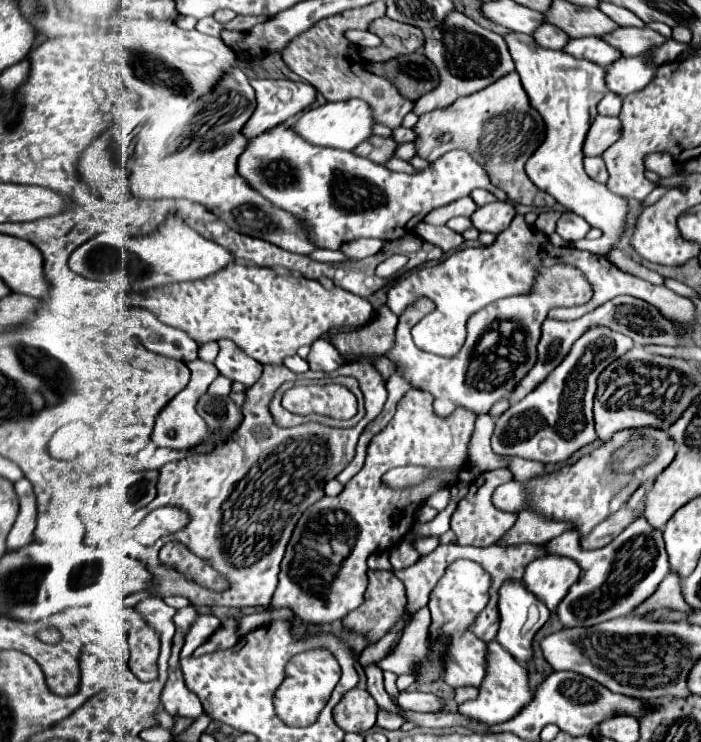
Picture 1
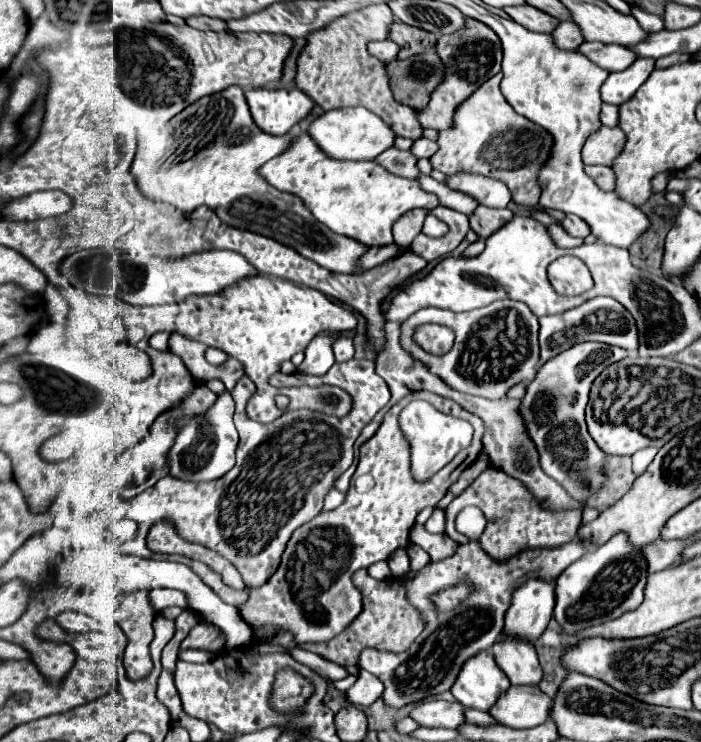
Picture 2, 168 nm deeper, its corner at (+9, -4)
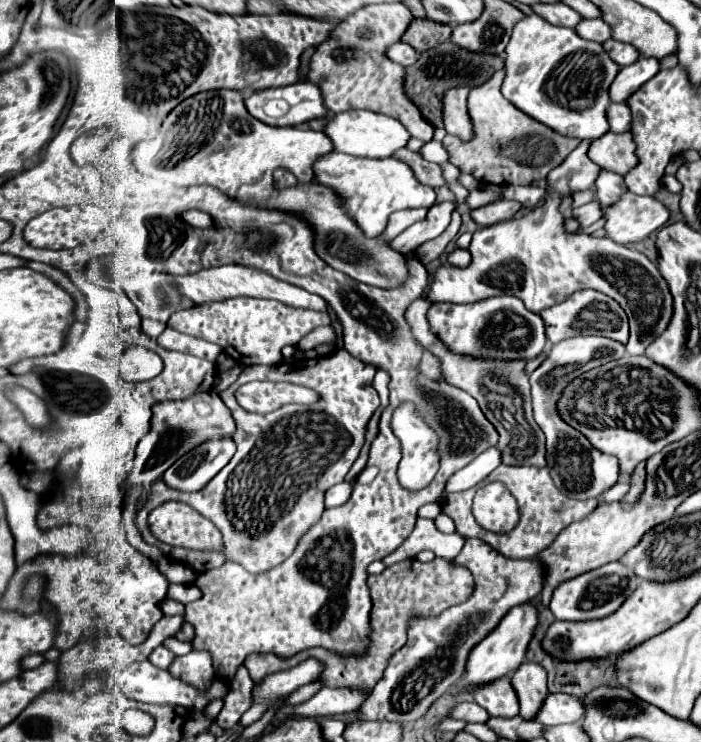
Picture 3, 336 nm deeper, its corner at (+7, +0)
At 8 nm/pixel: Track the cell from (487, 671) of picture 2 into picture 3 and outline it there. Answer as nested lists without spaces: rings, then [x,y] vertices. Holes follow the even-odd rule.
[[[497,680],[497,684],[489,684],[489,688],[477,688],[473,696],[475,702],[491,716],[513,718],[519,712],[519,700],[511,686],[511,680]]]

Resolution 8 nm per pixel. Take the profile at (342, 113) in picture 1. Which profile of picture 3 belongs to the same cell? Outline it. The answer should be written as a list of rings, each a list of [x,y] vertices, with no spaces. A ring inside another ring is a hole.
[[[349,110],[349,112],[337,114],[327,124],[325,134],[333,140],[335,152],[345,152],[345,154],[363,156],[363,158],[389,158],[399,148],[403,148],[411,138],[407,128],[399,120],[385,114],[369,112],[369,110]]]

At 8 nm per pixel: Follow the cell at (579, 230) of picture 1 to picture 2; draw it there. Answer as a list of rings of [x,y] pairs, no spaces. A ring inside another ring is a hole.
[[[567,214],[565,220],[561,222],[563,230],[569,234],[569,236],[575,236],[575,238],[585,238],[589,236],[589,228],[583,220],[579,220],[579,216],[573,216],[573,214]]]

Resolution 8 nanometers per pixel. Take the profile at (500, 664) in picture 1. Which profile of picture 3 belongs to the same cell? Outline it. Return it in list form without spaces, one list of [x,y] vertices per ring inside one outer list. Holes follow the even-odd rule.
[[[549,694],[541,712],[537,714],[537,722],[543,726],[557,726],[557,724],[571,724],[579,722],[585,716],[583,702],[571,694]]]

